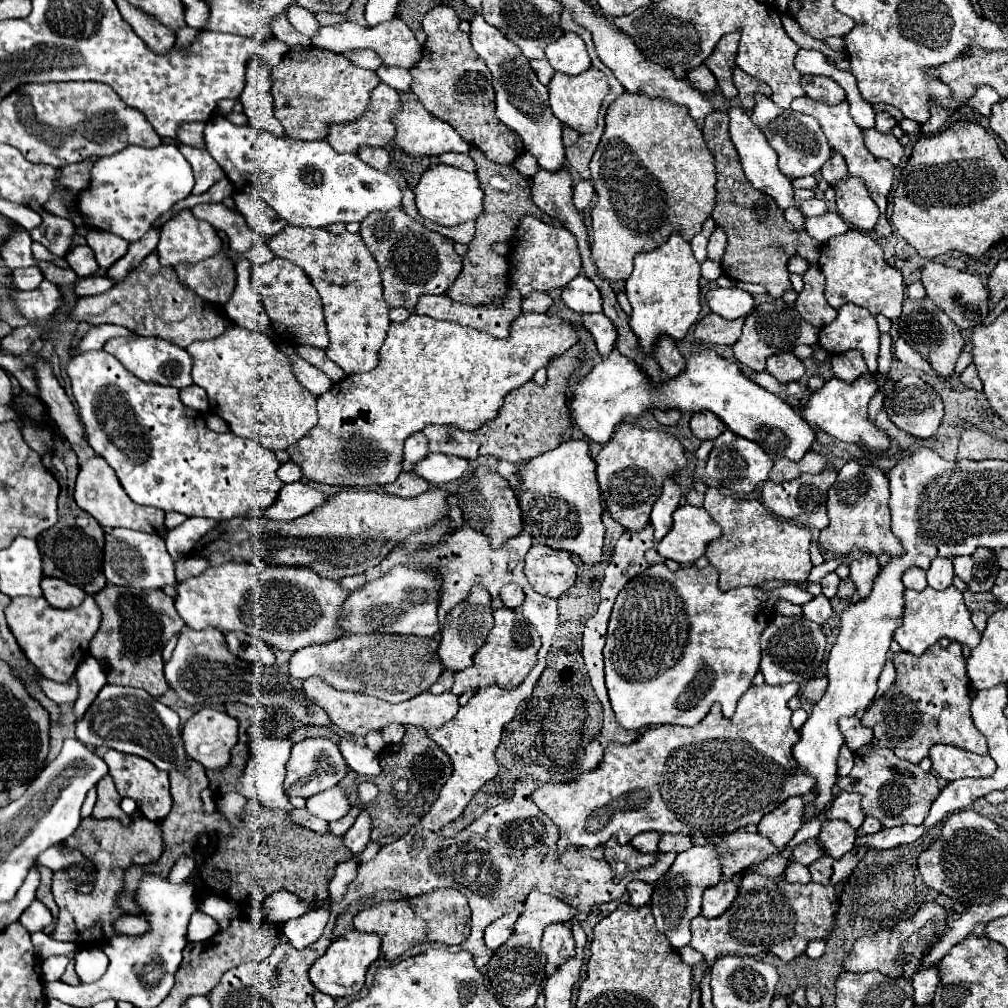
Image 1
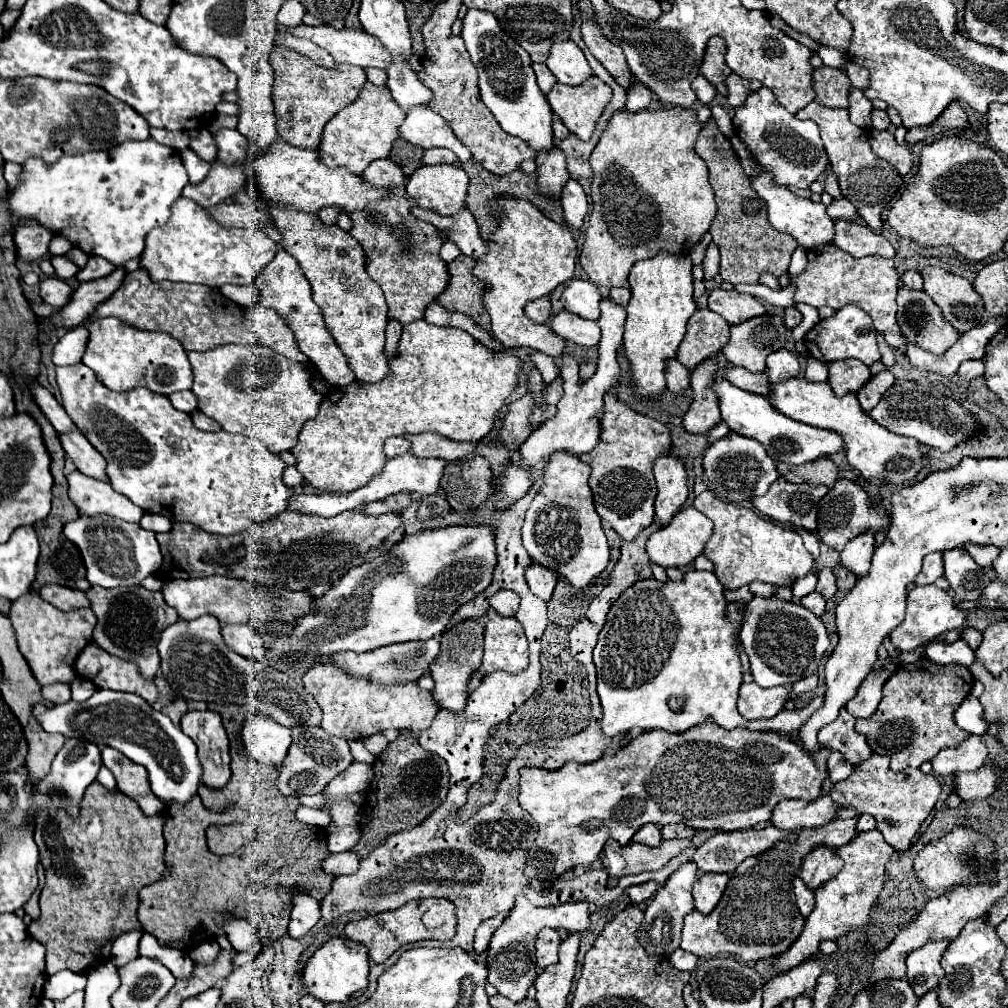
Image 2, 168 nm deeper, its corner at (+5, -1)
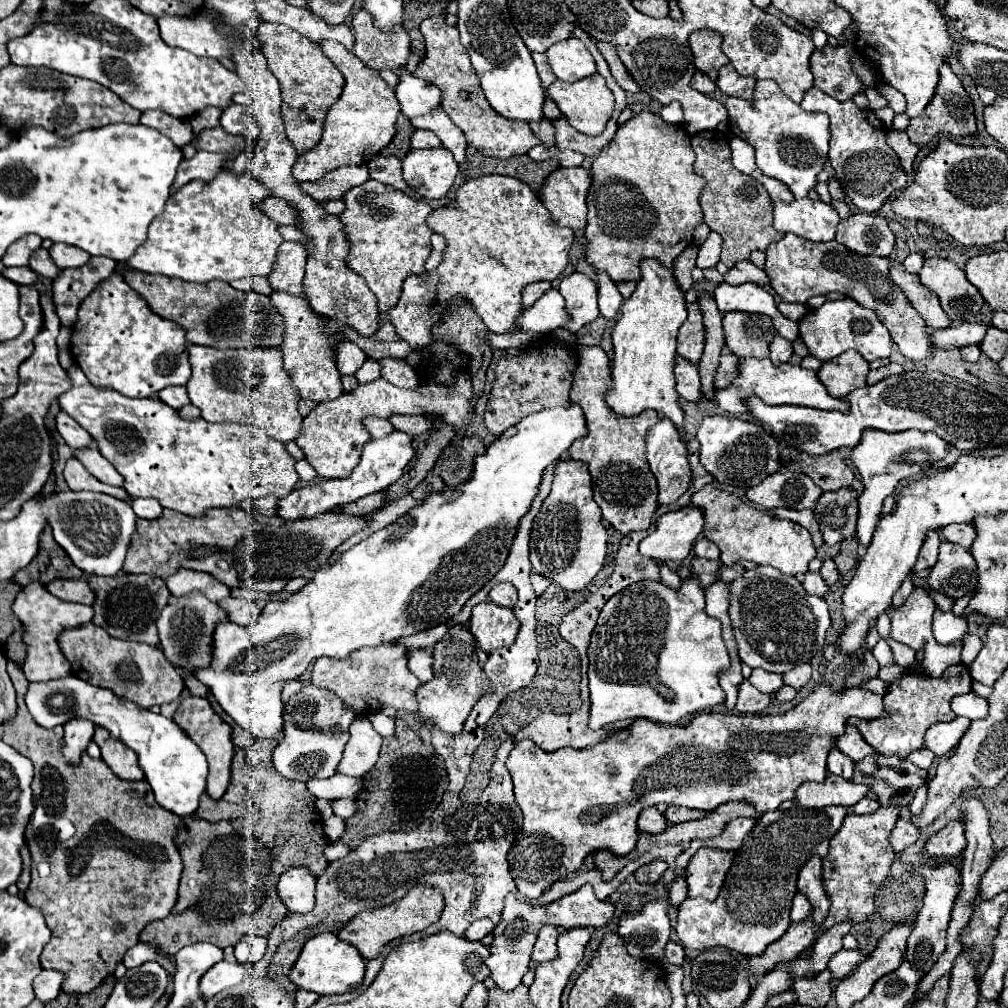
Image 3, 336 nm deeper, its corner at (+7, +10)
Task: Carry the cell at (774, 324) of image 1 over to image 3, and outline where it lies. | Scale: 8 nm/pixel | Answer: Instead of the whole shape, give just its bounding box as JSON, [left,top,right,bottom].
[723,312,775,358]

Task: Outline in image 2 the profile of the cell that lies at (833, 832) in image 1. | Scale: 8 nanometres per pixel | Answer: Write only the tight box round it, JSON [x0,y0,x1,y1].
[801,847,843,889]

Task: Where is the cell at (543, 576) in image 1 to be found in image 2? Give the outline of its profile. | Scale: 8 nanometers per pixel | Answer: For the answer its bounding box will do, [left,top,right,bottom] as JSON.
[525,563,559,601]

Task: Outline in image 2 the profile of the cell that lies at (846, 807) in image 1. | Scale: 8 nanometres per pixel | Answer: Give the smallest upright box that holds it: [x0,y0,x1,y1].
[681,817,857,961]

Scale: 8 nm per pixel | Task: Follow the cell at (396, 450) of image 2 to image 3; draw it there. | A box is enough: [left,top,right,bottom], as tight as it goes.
[363,416,395,438]

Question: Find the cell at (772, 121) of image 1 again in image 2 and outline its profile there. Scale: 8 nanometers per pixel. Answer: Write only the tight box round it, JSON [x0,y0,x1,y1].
[733,87,827,189]

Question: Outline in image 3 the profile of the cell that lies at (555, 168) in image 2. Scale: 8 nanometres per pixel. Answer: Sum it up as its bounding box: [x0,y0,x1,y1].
[529,120,555,146]

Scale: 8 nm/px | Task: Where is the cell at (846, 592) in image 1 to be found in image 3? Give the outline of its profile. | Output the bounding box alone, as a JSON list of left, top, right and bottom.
[833,538,859,574]

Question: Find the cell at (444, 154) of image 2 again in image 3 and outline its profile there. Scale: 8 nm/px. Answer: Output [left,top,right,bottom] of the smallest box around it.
[411,130,441,148]

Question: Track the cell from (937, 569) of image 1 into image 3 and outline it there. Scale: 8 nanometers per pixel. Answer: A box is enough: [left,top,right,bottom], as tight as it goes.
[913,530,939,572]

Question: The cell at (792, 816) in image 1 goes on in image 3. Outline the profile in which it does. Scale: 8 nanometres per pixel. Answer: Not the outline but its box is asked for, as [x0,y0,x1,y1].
[795,774,869,808]

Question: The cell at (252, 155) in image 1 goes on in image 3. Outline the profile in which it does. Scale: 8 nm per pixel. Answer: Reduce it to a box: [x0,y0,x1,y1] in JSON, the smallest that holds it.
[221,104,249,134]

